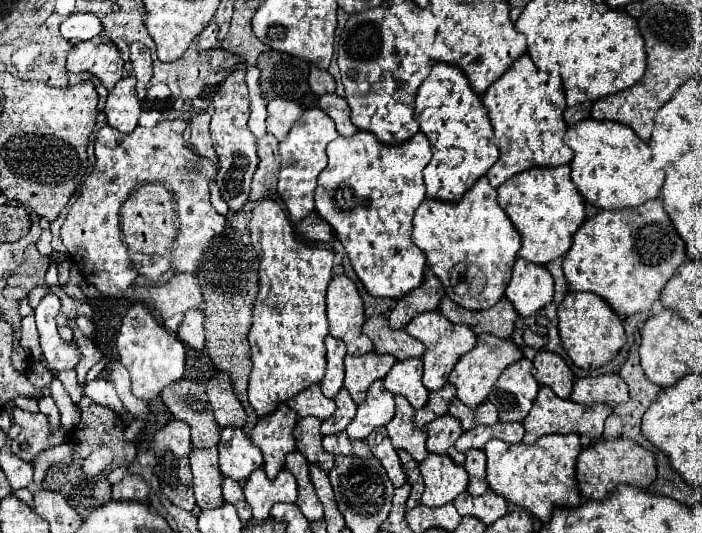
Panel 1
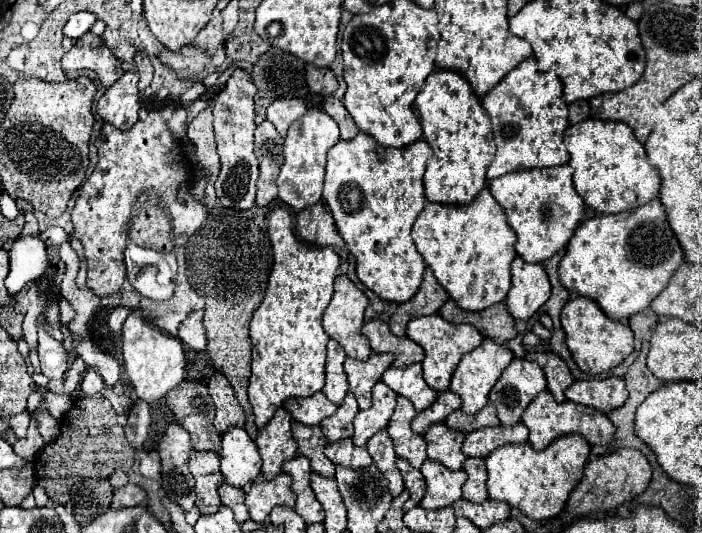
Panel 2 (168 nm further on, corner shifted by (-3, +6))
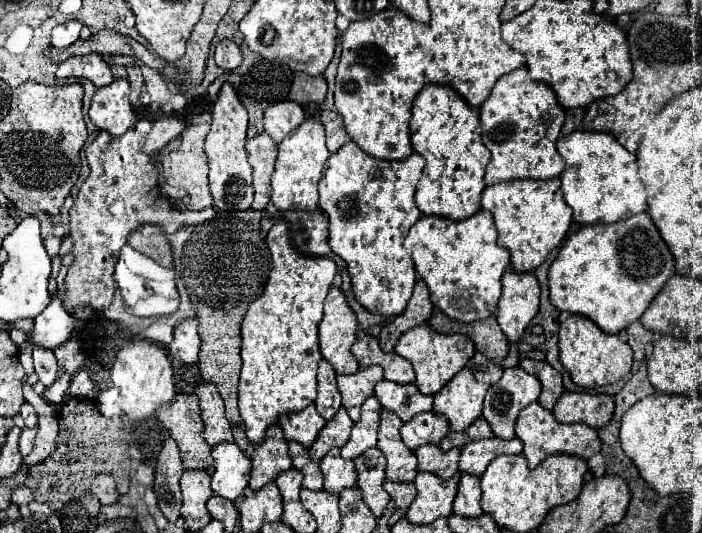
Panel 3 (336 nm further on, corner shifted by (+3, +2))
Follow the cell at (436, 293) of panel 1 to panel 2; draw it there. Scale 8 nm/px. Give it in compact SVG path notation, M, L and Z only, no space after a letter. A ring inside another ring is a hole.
M426 268L424 280L422 280L418 292L414 294L414 298L410 298L408 302L400 304L396 308L396 312L390 316L390 322L388 322L390 332L396 334L396 336L404 336L406 334L406 326L408 326L408 322L412 318L436 314L446 300L448 300L446 290L438 284L438 280L434 278L432 270Z

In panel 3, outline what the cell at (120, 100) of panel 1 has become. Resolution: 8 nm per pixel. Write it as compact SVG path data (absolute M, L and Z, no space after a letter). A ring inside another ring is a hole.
M116 78L112 84L98 88L88 112L92 124L112 136L122 136L134 124L134 110L128 96L130 84L126 78Z

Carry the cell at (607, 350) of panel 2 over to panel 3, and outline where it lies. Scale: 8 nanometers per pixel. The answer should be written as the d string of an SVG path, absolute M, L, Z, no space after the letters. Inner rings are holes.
M570 314L560 322L560 362L582 388L598 388L620 380L632 368L632 348L618 334L604 334L590 318Z

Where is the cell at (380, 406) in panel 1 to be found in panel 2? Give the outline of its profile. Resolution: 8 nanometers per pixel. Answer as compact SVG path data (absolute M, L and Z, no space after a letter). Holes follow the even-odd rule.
M378 382L372 390L372 406L368 410L362 410L354 418L354 436L352 442L356 446L366 446L366 442L388 426L388 420L394 412L396 394L384 384Z

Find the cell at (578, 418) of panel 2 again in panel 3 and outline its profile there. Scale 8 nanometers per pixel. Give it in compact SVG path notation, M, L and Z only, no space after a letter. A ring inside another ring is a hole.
M538 402L528 404L518 420L516 420L516 436L524 442L524 456L528 460L530 468L536 468L542 460L546 460L550 454L576 454L580 458L590 458L596 452L600 452L602 440L598 432L588 424L562 424L554 418L554 414L546 408L542 408Z

